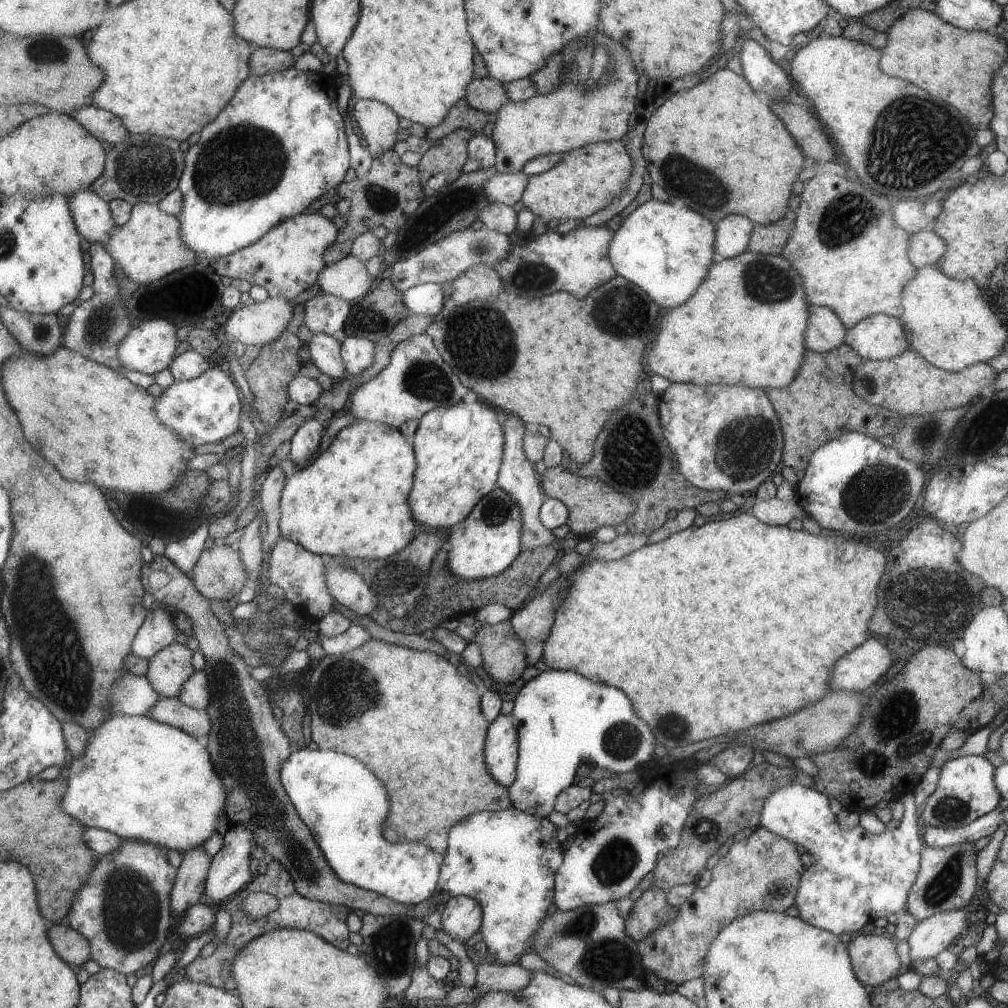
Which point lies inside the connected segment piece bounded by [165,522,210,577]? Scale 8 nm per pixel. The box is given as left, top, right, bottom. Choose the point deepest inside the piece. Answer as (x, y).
(185, 553)

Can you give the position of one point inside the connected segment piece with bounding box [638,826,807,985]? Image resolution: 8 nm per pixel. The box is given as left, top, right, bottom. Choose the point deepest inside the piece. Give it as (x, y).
(761, 872)

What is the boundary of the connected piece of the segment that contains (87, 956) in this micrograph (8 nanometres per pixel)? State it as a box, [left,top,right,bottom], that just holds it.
[50,922,93,968]

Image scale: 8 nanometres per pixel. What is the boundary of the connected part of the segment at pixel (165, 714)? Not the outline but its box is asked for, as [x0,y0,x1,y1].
[152,697,213,739]

